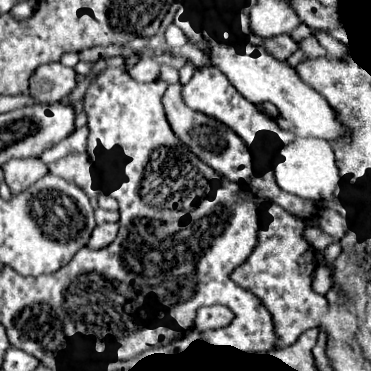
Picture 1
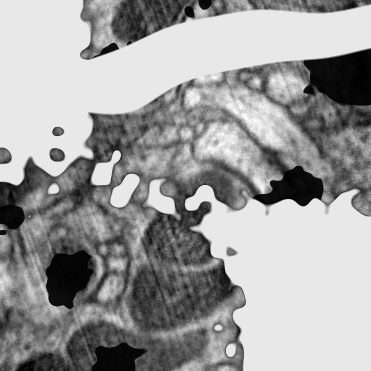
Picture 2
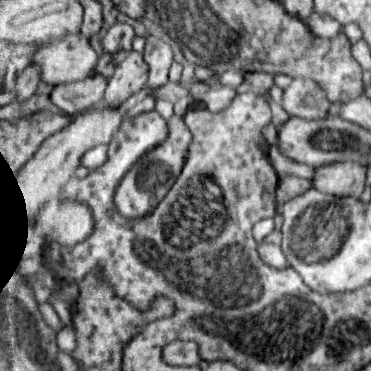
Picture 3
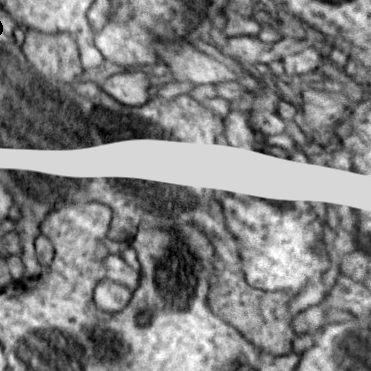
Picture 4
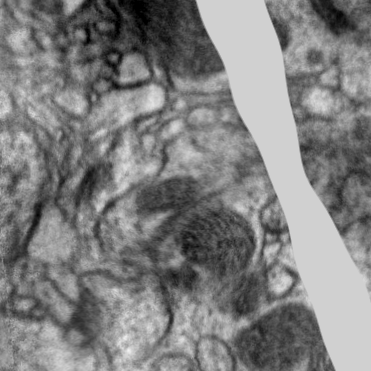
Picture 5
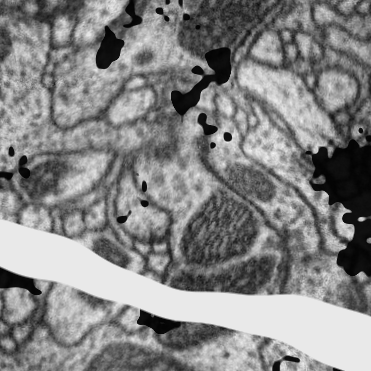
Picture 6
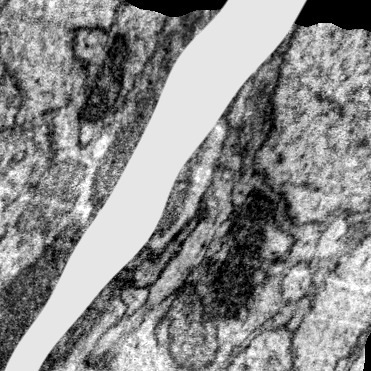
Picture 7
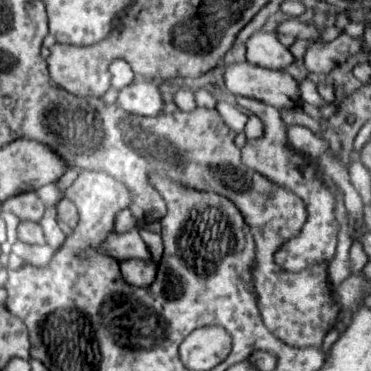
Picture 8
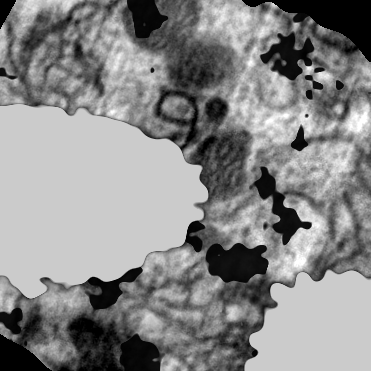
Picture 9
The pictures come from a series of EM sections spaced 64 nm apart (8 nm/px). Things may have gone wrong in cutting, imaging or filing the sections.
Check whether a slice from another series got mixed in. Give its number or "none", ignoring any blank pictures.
7

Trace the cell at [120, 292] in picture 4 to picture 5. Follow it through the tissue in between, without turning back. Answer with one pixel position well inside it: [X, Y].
[278, 283]

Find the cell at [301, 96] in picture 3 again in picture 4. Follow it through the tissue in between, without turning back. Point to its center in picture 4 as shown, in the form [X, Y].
[131, 88]

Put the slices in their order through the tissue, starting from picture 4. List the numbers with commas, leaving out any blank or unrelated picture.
4, 9, 8, 5, 6, 2, 1, 3

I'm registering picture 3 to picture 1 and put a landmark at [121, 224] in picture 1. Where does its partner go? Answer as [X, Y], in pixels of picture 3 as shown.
[253, 249]

